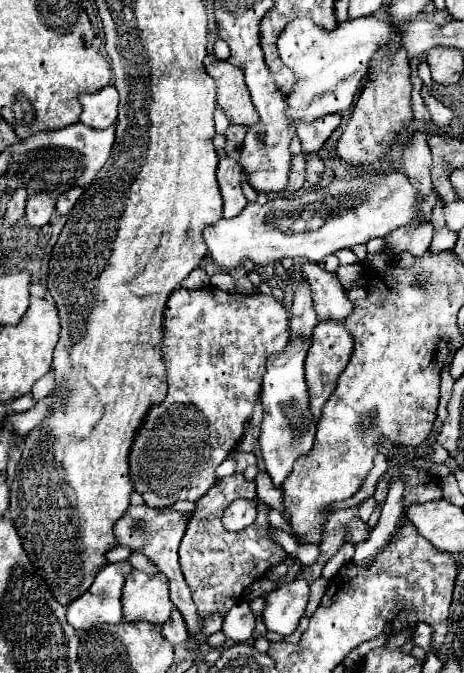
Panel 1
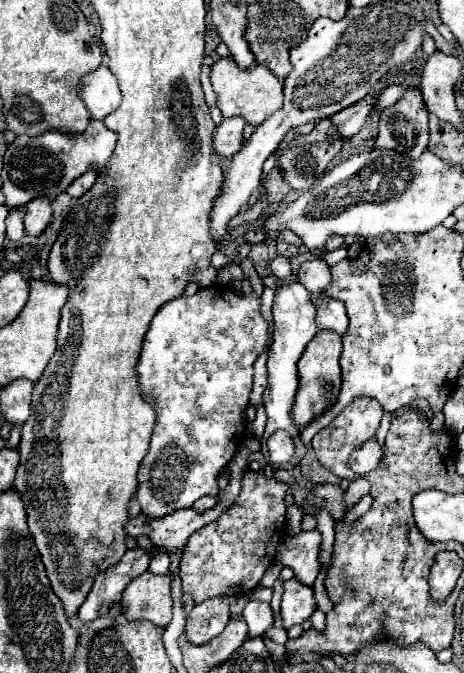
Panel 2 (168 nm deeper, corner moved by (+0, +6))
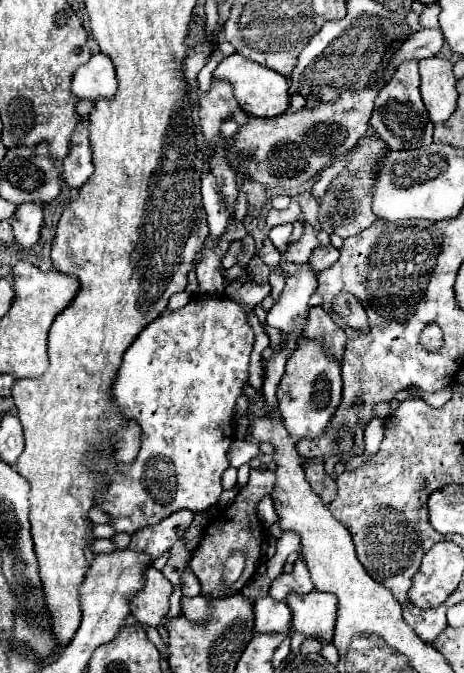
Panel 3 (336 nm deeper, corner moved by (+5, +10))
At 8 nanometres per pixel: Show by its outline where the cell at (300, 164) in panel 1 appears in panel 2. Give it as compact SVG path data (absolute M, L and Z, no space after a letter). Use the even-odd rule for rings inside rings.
M275 166L275 168L269 172L269 176L267 176L267 180L265 180L265 186L267 186L267 198L269 198L269 202L281 202L281 200L293 190L293 188L285 182L279 166Z

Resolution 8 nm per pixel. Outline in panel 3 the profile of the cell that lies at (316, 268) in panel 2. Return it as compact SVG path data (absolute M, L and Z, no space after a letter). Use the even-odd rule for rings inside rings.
M320 244L320 246L316 246L316 250L310 256L310 264L316 272L320 272L320 270L332 266L338 258L340 258L340 252L332 244L328 244L328 246Z

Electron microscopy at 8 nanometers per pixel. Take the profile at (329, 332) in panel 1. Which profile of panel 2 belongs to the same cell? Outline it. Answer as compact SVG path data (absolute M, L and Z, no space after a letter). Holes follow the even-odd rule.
M319 330L315 338L307 344L303 358L299 360L299 390L295 398L295 410L291 414L295 416L295 424L299 428L307 426L311 418L319 416L331 402L335 402L341 386L341 368L339 368L339 356L341 356L341 336L333 330Z

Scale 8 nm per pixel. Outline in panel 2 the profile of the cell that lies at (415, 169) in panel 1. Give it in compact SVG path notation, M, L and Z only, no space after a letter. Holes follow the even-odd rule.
M407 88L397 104L381 112L375 146L397 150L415 160L425 152L427 138L427 106L417 88Z

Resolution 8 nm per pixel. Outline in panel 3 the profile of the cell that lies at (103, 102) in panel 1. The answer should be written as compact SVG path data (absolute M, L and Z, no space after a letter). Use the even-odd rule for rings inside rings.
M94 52L88 64L80 66L72 76L72 94L96 102L100 96L110 98L116 90L116 72L110 56Z

